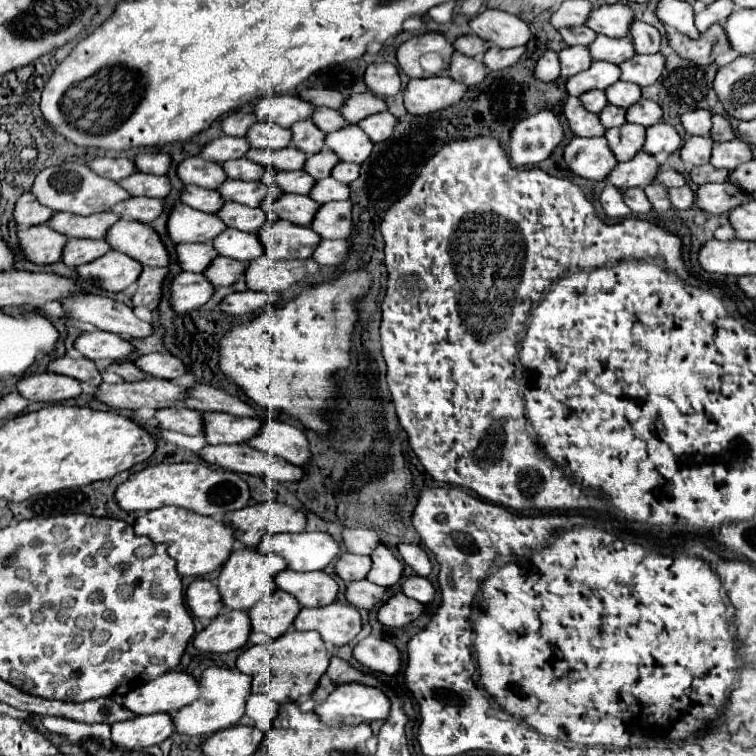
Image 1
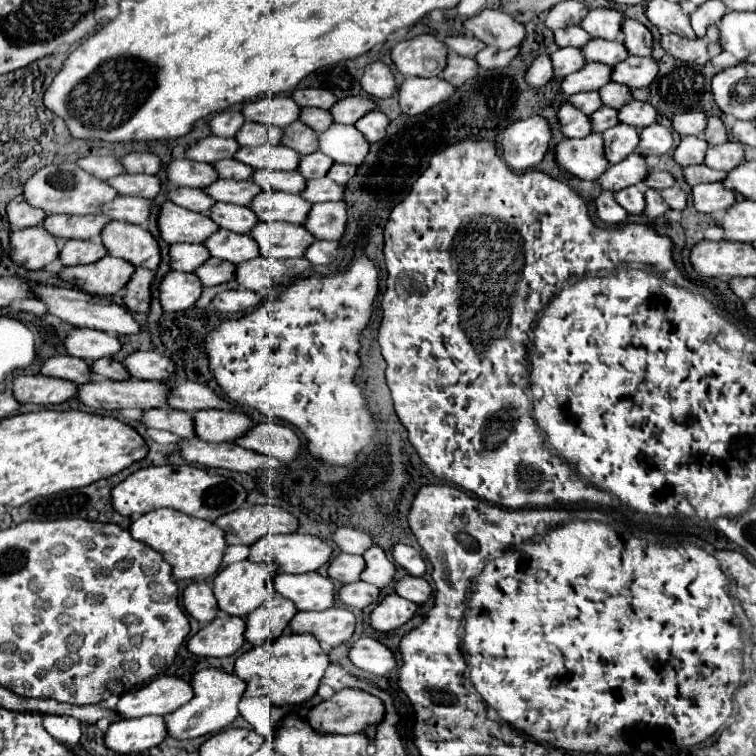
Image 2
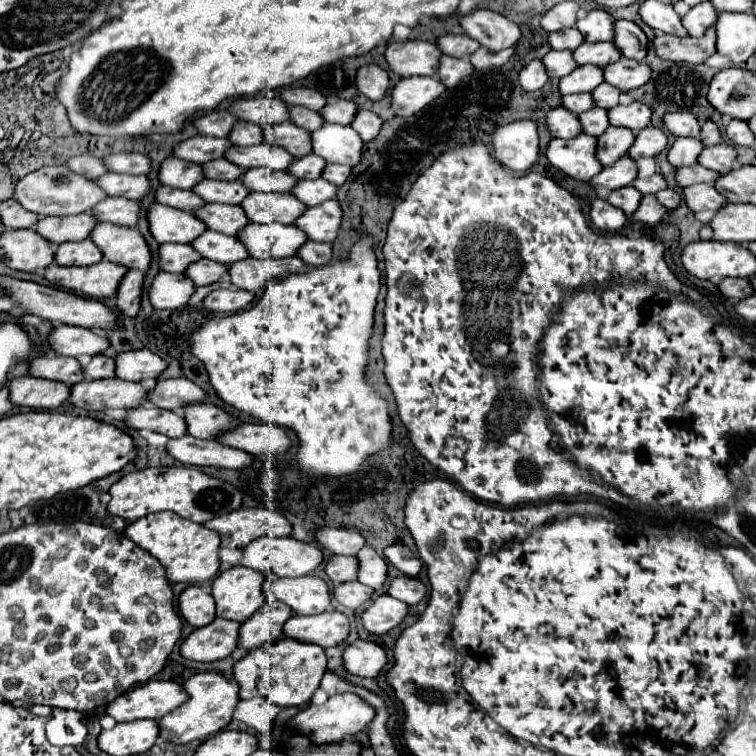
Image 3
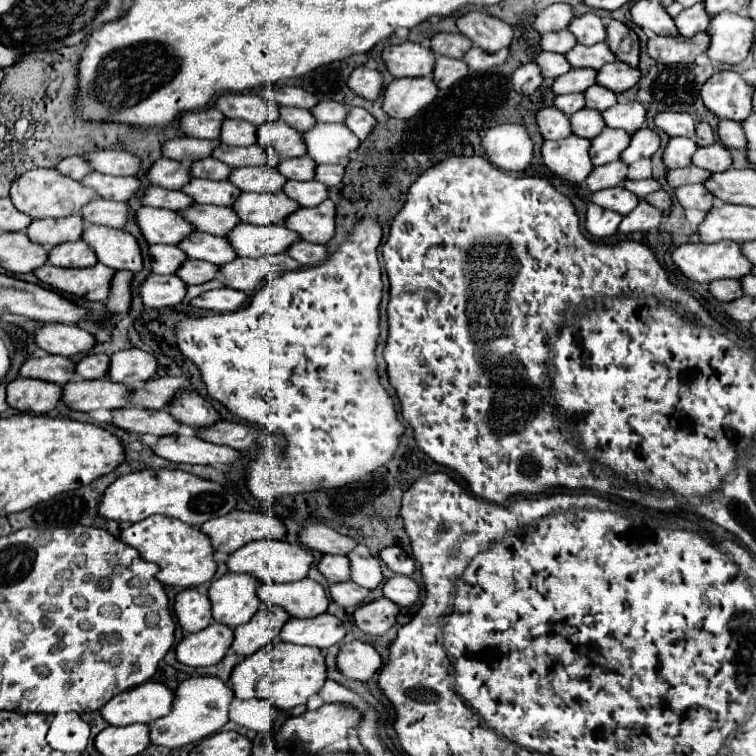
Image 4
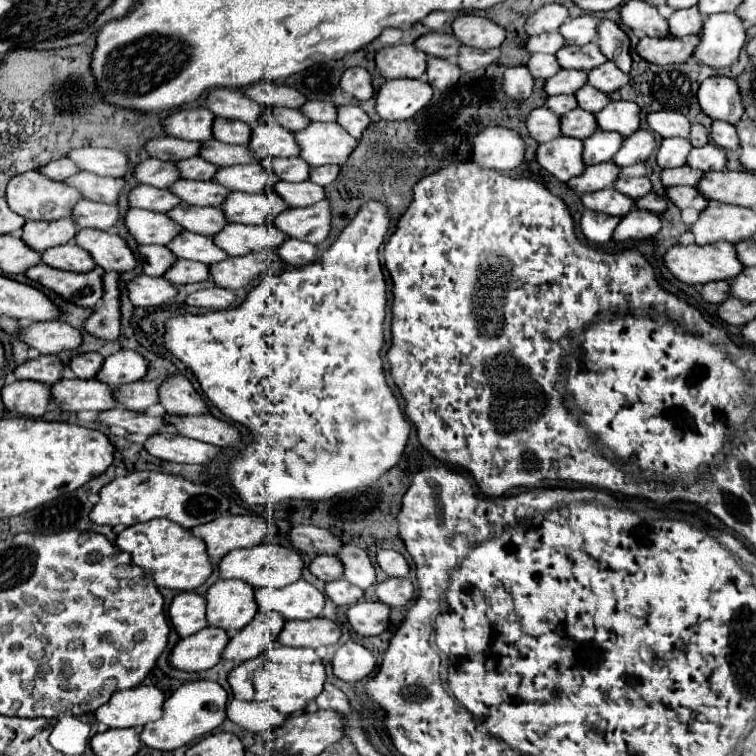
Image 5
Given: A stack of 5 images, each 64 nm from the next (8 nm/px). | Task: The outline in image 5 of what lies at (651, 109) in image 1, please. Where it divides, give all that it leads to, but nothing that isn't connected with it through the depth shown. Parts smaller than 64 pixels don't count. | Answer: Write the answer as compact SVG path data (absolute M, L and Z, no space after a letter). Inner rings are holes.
M610 102L594 114L598 130L630 136L640 128L640 106L632 102Z

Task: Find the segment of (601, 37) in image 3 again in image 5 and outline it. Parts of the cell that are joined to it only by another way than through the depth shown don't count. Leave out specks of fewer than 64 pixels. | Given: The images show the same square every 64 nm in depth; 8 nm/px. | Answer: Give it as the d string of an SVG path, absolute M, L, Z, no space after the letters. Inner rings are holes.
M590 14L566 20L560 26L560 34L564 38L564 44L566 46L568 44L582 46L582 44L588 44L588 42L596 40L596 24L598 24L598 18L594 18Z

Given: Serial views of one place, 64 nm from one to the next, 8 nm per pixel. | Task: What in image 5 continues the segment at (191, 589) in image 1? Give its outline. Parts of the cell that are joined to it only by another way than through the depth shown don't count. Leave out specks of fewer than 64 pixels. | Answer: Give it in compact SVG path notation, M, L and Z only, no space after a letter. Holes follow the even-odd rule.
M194 592L176 594L168 608L168 618L180 638L192 636L196 630L206 628L208 624L204 620L204 596Z

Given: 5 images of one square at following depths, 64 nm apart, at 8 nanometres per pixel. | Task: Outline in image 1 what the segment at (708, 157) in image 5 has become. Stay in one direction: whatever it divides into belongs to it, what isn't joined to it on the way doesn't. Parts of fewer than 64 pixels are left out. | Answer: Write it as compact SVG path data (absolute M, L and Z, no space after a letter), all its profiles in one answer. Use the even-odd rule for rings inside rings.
M730 140L724 144L714 144L712 148L712 158L710 164L714 168L726 168L726 170L734 170L738 164L744 164L752 160L752 152L750 146L744 144L742 140Z

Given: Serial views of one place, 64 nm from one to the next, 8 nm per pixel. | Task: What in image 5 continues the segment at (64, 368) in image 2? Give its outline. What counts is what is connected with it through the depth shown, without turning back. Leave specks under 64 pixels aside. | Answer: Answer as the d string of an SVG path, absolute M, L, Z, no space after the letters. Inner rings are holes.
M40 356L36 360L26 360L14 368L16 380L36 380L42 384L54 384L62 378L64 364L56 356Z

